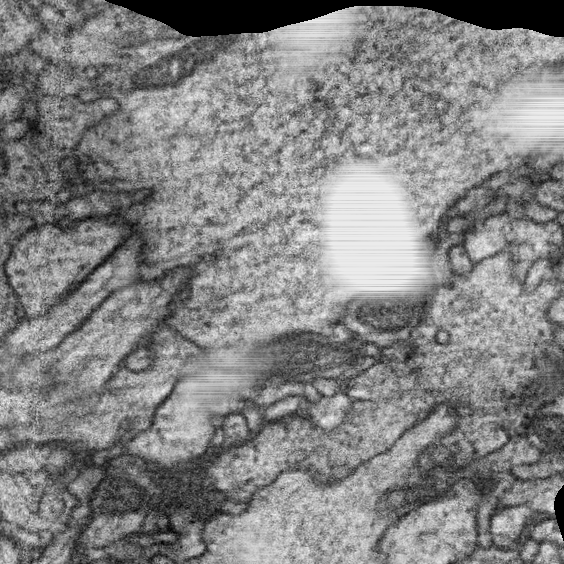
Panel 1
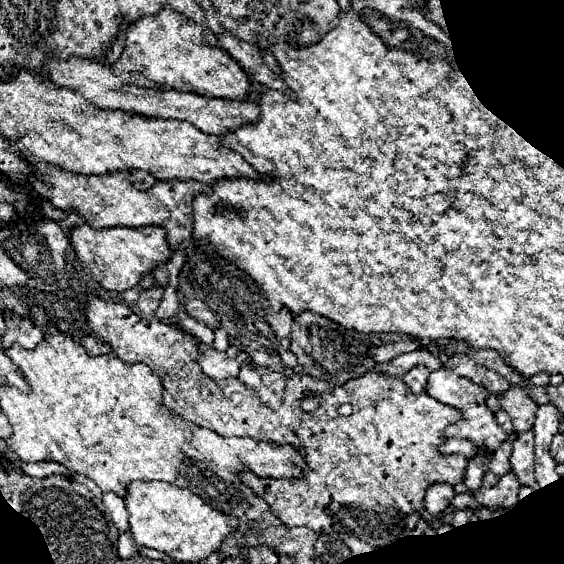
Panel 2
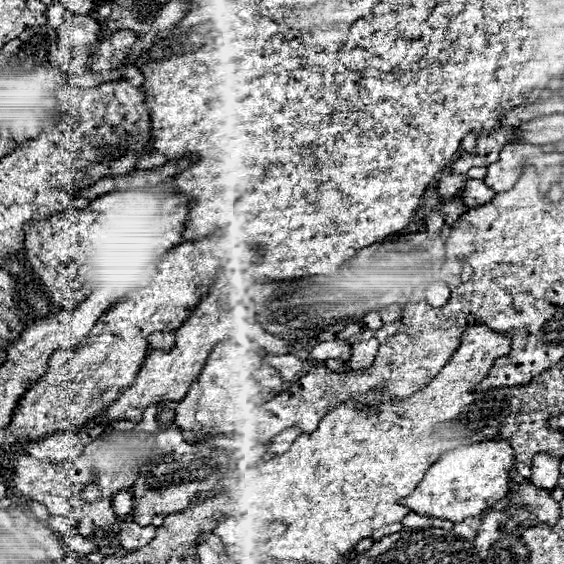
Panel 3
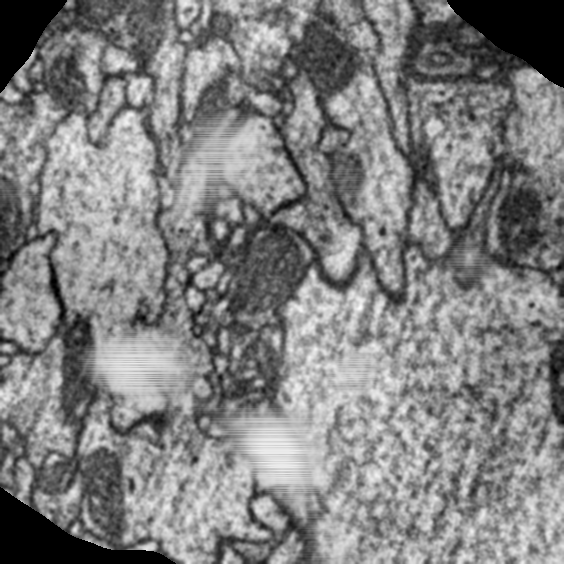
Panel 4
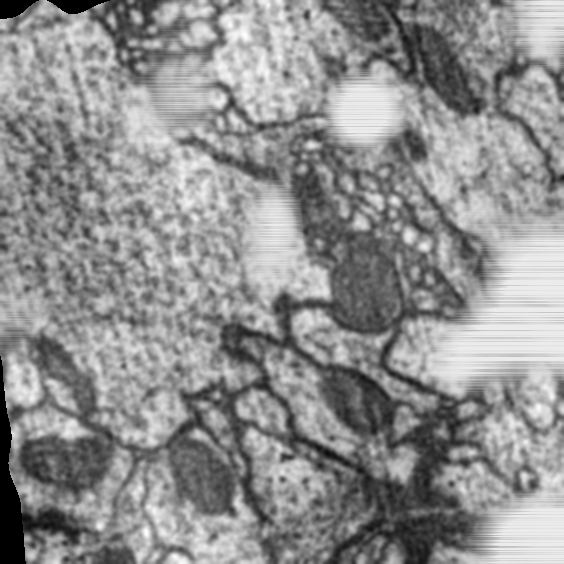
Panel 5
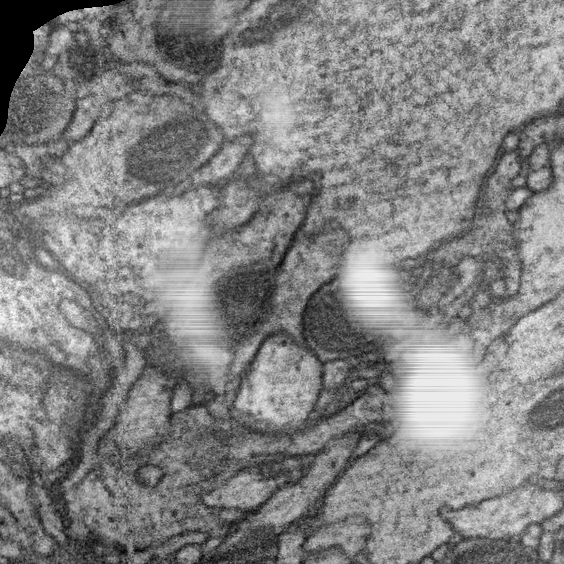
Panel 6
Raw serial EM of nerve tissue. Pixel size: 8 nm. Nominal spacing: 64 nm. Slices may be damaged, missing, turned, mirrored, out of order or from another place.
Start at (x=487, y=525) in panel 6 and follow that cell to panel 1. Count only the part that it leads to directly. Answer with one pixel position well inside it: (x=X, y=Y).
(x=424, y=544)

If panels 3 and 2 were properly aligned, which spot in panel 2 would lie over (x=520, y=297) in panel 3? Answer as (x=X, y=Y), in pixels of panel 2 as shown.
(x=354, y=468)

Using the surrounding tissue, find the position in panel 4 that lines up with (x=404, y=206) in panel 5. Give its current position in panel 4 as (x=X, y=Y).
(x=191, y=306)

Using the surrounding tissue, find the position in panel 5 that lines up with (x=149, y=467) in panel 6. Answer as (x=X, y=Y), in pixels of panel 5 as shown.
(x=516, y=480)

